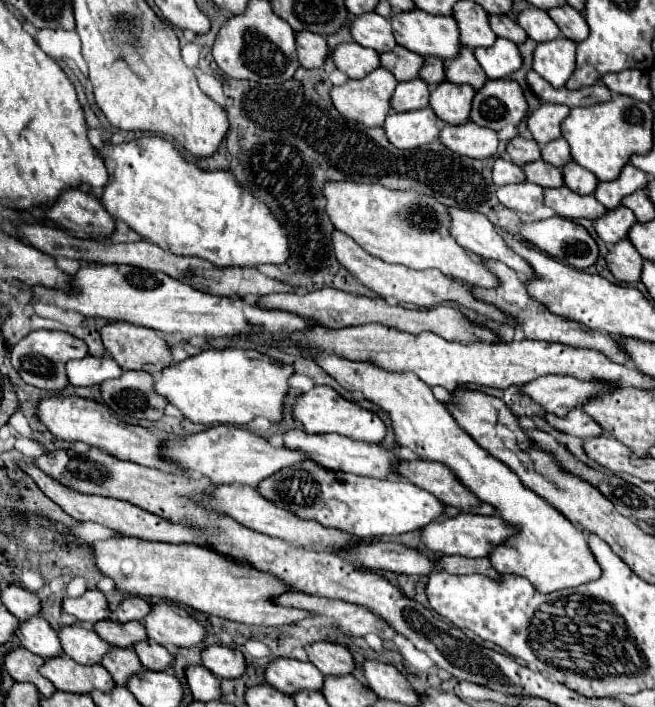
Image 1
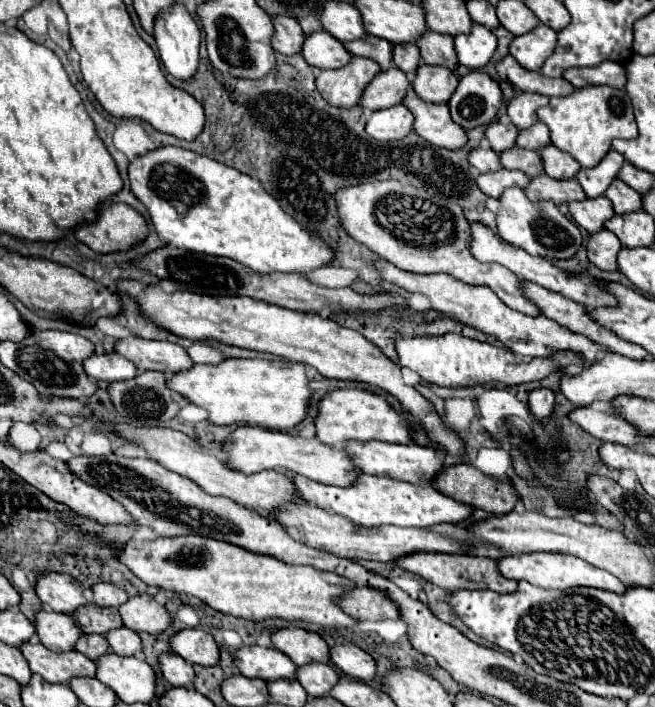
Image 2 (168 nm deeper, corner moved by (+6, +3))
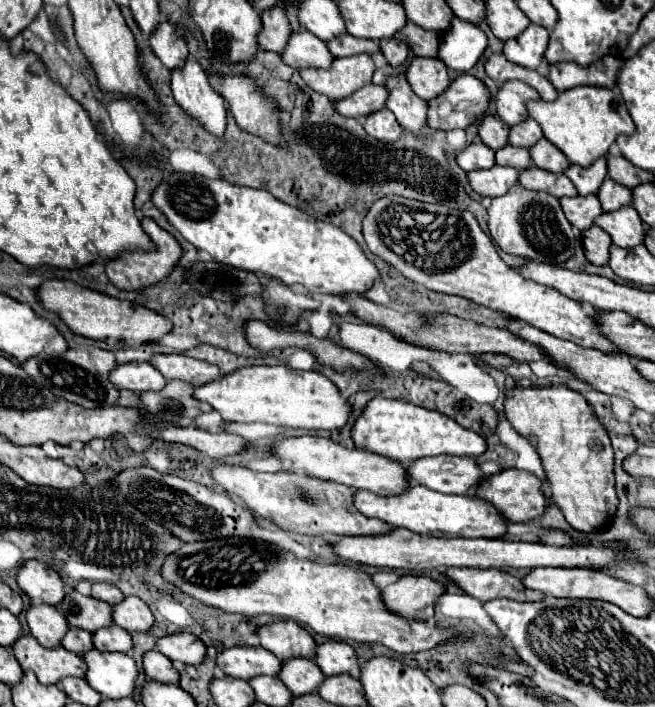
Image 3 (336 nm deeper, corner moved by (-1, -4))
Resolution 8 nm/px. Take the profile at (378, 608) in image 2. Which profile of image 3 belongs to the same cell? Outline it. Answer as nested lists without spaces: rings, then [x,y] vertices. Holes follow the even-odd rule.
[[[406,574],[398,582],[382,590],[388,610],[412,620],[428,620],[434,616],[436,600],[446,592],[444,584],[428,576]]]

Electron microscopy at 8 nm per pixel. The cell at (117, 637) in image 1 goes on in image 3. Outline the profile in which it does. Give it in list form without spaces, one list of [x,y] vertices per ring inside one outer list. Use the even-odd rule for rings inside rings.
[[[68,590],[58,608],[62,608],[70,626],[88,632],[96,632],[98,628],[112,624],[112,608],[106,602],[80,594],[78,590]]]

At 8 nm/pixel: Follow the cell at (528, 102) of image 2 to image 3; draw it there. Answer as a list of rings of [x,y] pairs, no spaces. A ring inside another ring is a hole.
[[[508,80],[500,86],[500,90],[494,96],[496,112],[508,126],[520,124],[524,118],[528,118],[526,102],[538,100],[538,98],[540,98],[538,92],[530,88],[528,84],[518,82],[518,80]]]

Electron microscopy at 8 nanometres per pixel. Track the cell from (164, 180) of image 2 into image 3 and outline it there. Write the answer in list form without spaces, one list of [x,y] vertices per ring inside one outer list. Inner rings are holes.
[[[174,172],[166,176],[152,196],[158,210],[166,214],[170,224],[182,232],[182,236],[192,242],[198,250],[208,252],[212,258],[238,266],[254,274],[268,274],[282,280],[286,286],[300,284],[312,294],[344,296],[344,294],[364,294],[380,278],[378,268],[364,256],[356,240],[352,240],[344,230],[334,224],[316,220],[306,212],[276,200],[266,190],[252,190],[244,186],[230,184],[226,180],[208,180],[202,176],[192,176],[184,172]]]

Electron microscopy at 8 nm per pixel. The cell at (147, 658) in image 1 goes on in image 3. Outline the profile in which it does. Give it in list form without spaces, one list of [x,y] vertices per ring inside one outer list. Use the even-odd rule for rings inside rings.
[[[112,624],[108,628],[98,628],[96,632],[92,632],[92,644],[100,652],[124,652],[124,654],[128,654],[132,650],[132,636],[126,630]]]

